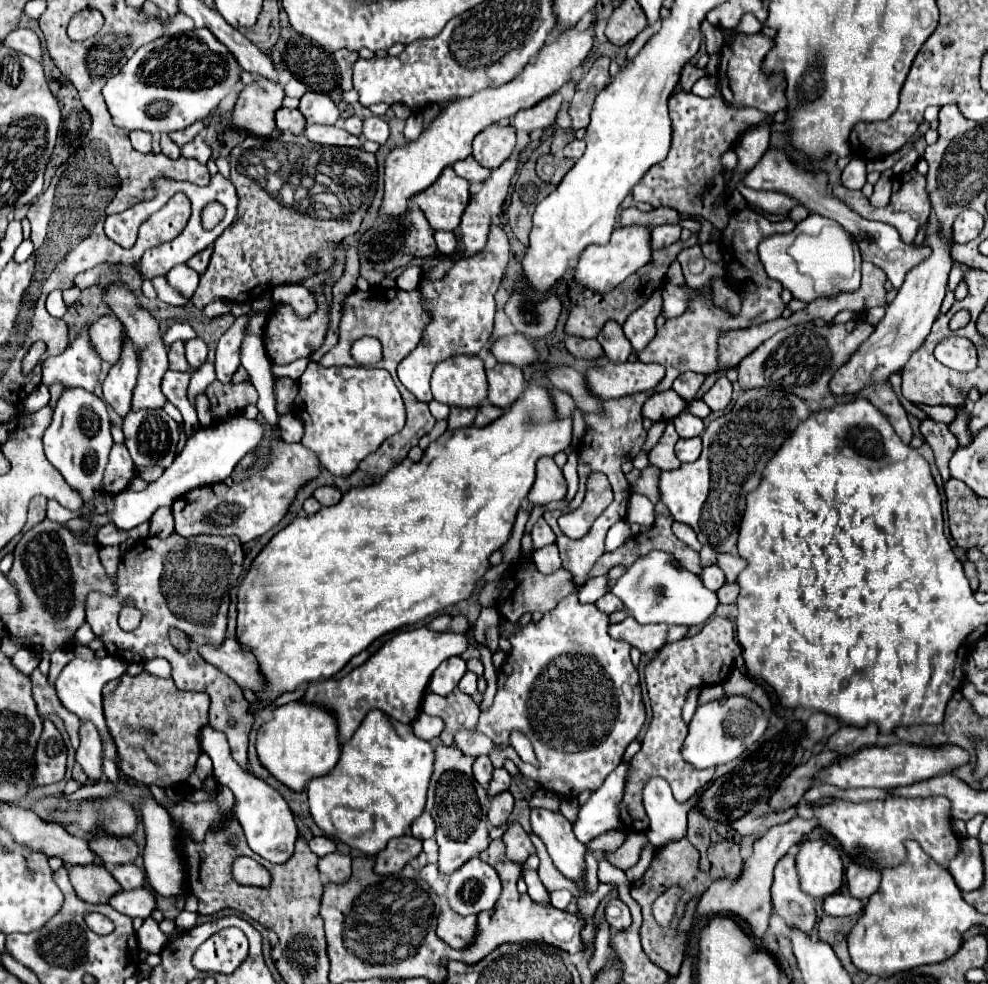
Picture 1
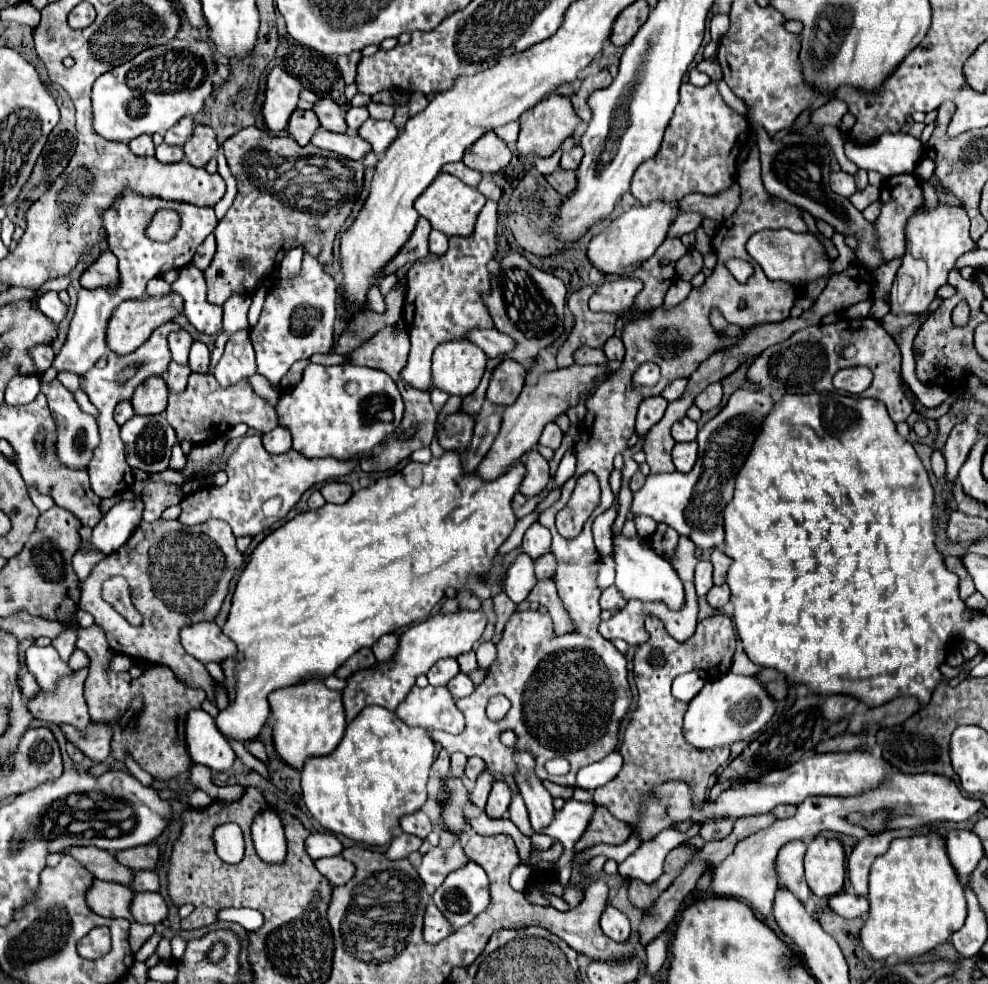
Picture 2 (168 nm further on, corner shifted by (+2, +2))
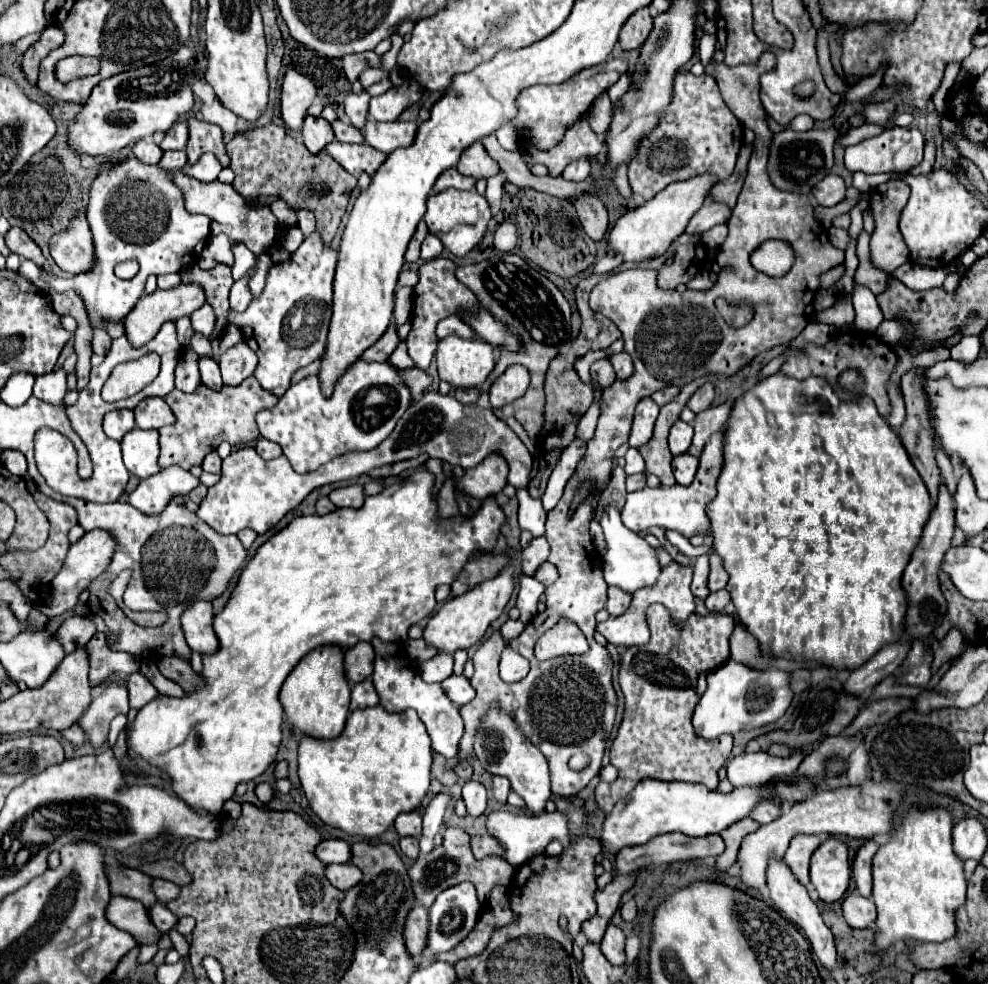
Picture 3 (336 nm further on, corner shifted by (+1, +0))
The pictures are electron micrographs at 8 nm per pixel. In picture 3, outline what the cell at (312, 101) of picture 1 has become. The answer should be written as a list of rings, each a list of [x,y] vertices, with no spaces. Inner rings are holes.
[[[334,120],[332,122],[332,128],[334,128],[336,140],[340,140],[340,142],[354,142],[354,144],[364,142],[362,132],[358,128],[354,128],[352,124],[344,124],[342,120]]]

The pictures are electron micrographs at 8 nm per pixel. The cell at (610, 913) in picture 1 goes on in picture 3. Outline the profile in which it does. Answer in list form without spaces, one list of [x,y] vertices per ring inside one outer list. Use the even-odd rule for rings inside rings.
[[[608,924],[606,934],[600,942],[600,948],[604,952],[604,956],[612,962],[612,964],[624,964],[626,962],[626,954],[624,954],[624,942],[626,942],[626,934],[622,932],[622,928],[618,928],[616,924]]]

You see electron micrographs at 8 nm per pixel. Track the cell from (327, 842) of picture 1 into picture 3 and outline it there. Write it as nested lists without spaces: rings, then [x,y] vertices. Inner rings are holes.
[[[322,840],[316,850],[314,850],[316,858],[320,858],[320,862],[324,864],[344,864],[350,860],[350,846],[344,840]]]

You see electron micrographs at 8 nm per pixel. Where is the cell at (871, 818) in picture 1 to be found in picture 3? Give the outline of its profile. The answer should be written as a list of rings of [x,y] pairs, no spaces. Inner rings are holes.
[[[760,802],[760,804],[752,810],[750,818],[754,818],[754,820],[760,822],[760,824],[768,824],[768,822],[780,818],[780,812],[782,812],[782,806],[780,806],[780,804],[776,804],[776,802]]]

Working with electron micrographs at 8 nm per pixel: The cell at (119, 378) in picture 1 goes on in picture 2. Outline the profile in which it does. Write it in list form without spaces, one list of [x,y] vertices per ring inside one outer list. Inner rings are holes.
[[[119,402],[117,404],[117,408],[115,408],[115,414],[113,414],[113,418],[115,418],[115,422],[119,424],[119,426],[123,426],[129,418],[133,418],[135,416],[135,412],[133,412],[133,406],[131,406],[131,402]]]

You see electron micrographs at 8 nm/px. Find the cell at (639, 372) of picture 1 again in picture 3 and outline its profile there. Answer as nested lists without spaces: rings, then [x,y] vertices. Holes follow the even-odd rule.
[[[492,452],[490,458],[484,458],[484,462],[466,470],[462,480],[456,482],[456,488],[464,490],[474,498],[484,500],[490,494],[502,492],[502,488],[508,484],[506,476],[508,476],[508,462],[500,454]]]

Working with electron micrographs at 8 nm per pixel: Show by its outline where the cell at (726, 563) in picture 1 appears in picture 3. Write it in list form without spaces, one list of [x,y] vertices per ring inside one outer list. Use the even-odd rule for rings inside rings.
[[[710,554],[708,588],[714,592],[714,590],[720,590],[720,588],[726,588],[726,582],[728,582],[728,572],[722,566],[722,558],[718,554]]]

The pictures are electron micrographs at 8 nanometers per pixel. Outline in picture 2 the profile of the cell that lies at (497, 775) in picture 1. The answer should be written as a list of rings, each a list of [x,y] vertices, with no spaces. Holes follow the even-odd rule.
[[[483,772],[483,774],[477,778],[475,788],[473,788],[473,792],[469,794],[473,806],[477,806],[477,808],[481,808],[481,810],[485,808],[485,802],[487,802],[487,796],[489,796],[489,792],[491,792],[493,782],[495,782],[495,778],[493,778],[489,772]]]

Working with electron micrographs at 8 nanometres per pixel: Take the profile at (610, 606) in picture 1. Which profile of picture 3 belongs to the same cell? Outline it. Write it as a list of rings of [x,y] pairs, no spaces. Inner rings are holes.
[[[616,586],[608,588],[608,602],[606,602],[606,610],[610,612],[610,616],[620,616],[622,612],[626,612],[626,608],[630,606],[632,596]]]

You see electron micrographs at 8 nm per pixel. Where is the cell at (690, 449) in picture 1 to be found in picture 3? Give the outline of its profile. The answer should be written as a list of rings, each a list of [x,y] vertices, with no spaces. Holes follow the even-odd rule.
[[[690,452],[678,454],[678,456],[674,456],[674,460],[672,460],[672,470],[674,470],[674,476],[676,476],[676,482],[678,482],[678,484],[688,486],[688,484],[694,480],[696,468],[698,468],[698,458],[692,456]]]

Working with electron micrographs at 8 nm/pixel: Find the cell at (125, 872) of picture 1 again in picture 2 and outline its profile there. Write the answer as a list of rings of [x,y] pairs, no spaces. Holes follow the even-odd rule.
[[[151,870],[135,872],[135,892],[159,892],[159,876]]]

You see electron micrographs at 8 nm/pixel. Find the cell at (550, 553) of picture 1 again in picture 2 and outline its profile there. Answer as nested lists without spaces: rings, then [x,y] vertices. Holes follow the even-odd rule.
[[[551,552],[541,556],[539,560],[535,560],[535,576],[537,576],[537,580],[553,578],[555,576],[555,568],[557,568],[557,562],[555,562],[555,556]]]

